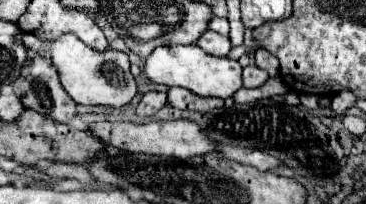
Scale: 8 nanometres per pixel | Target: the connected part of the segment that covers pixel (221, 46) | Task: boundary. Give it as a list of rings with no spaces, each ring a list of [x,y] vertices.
[[[205,31],[197,41],[195,45],[199,45],[205,53],[209,55],[215,55],[215,57],[225,57],[231,49],[231,43],[229,43],[229,37],[223,37],[215,31]]]

